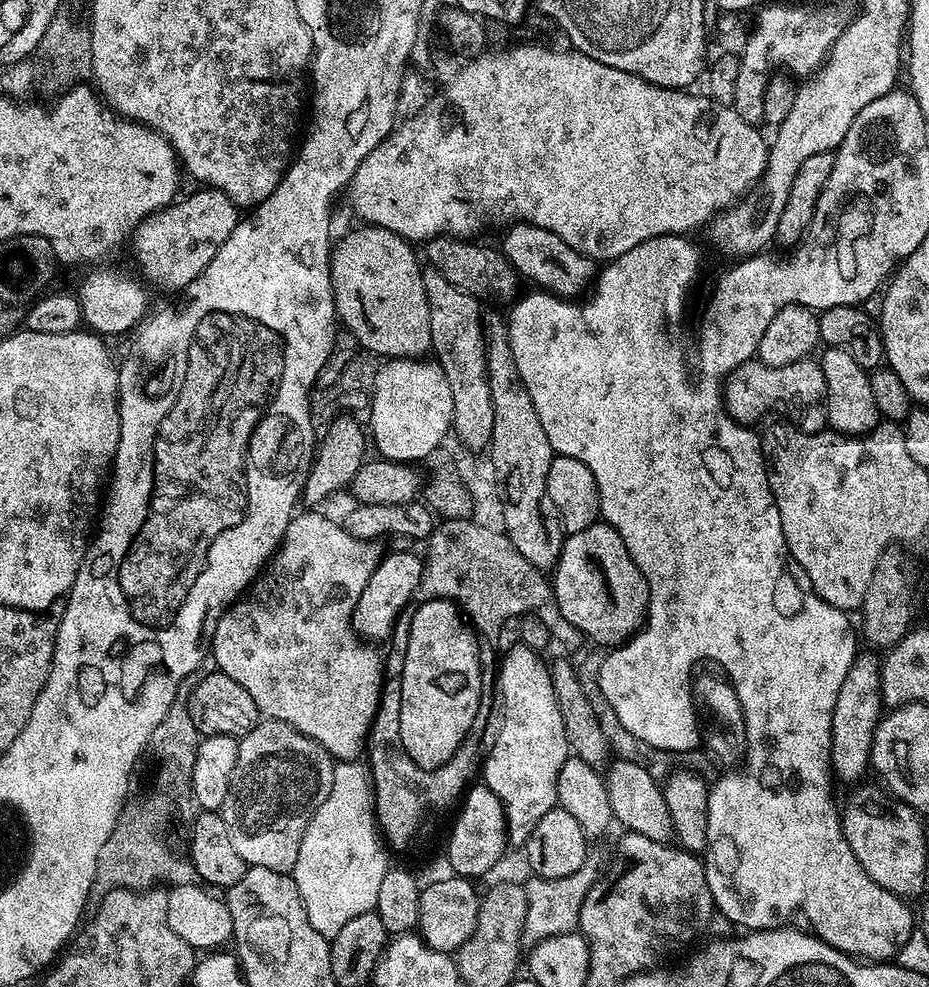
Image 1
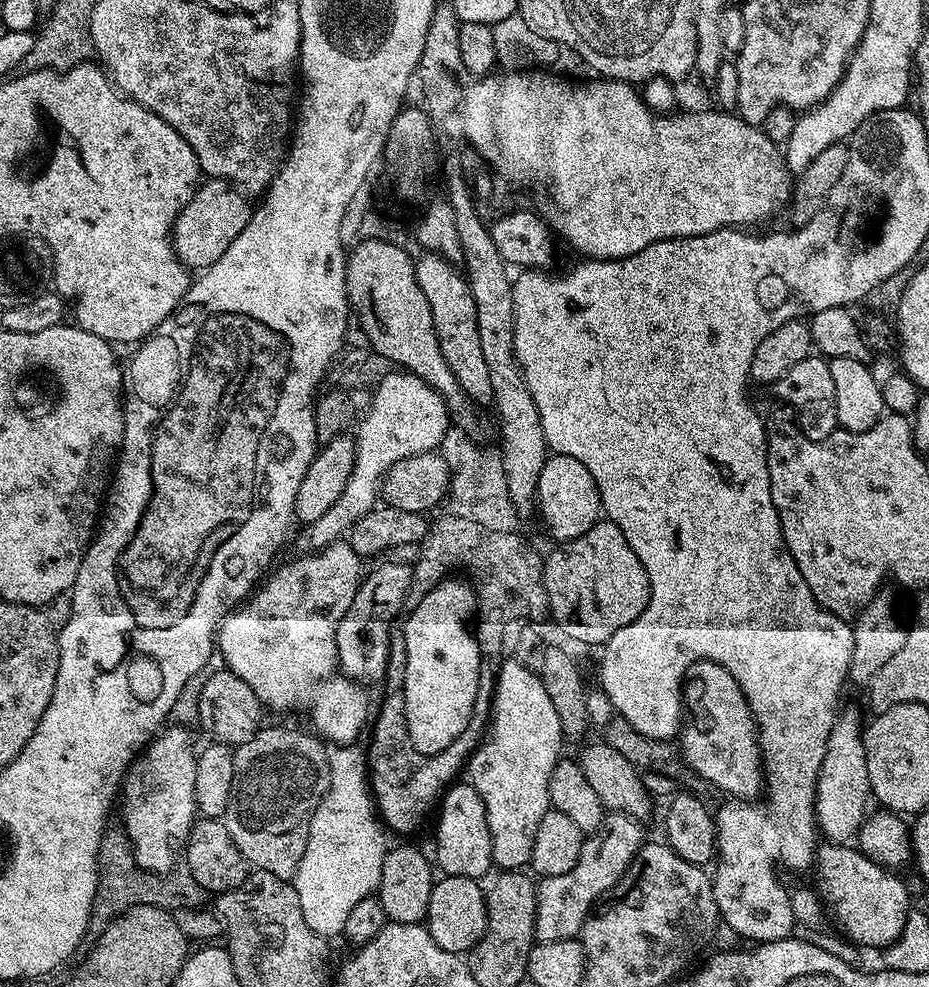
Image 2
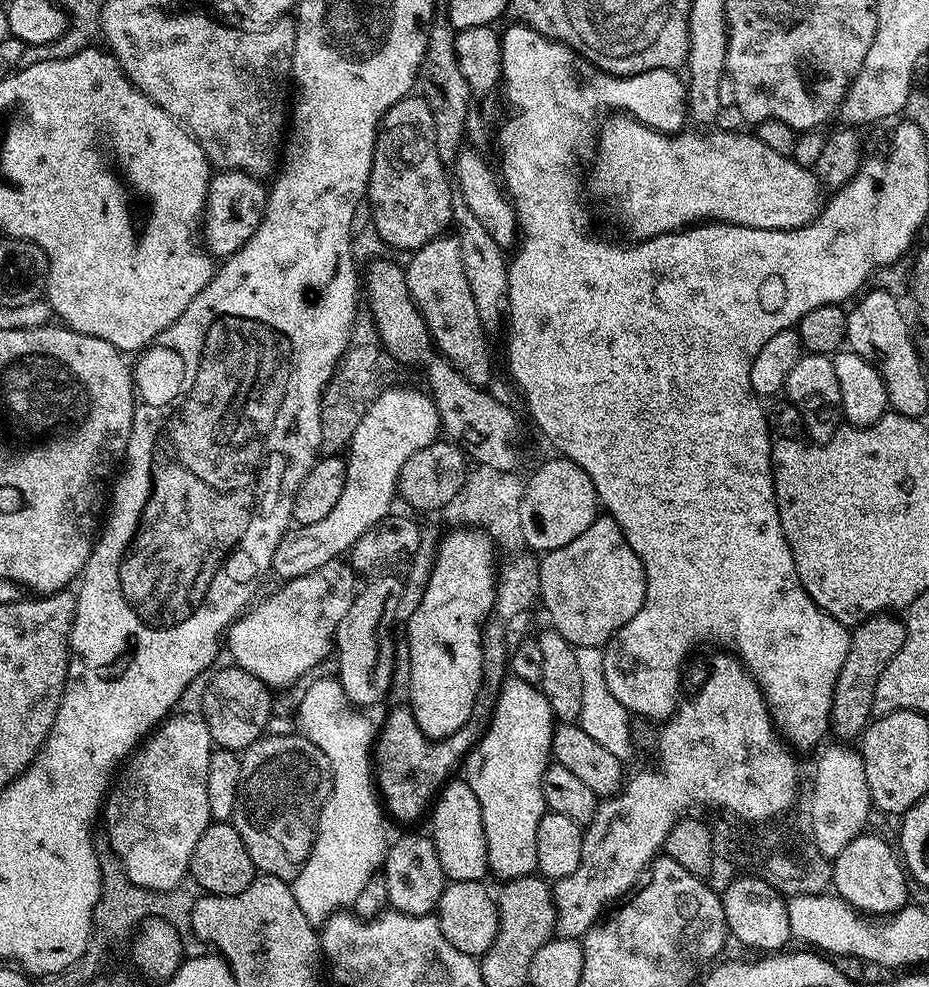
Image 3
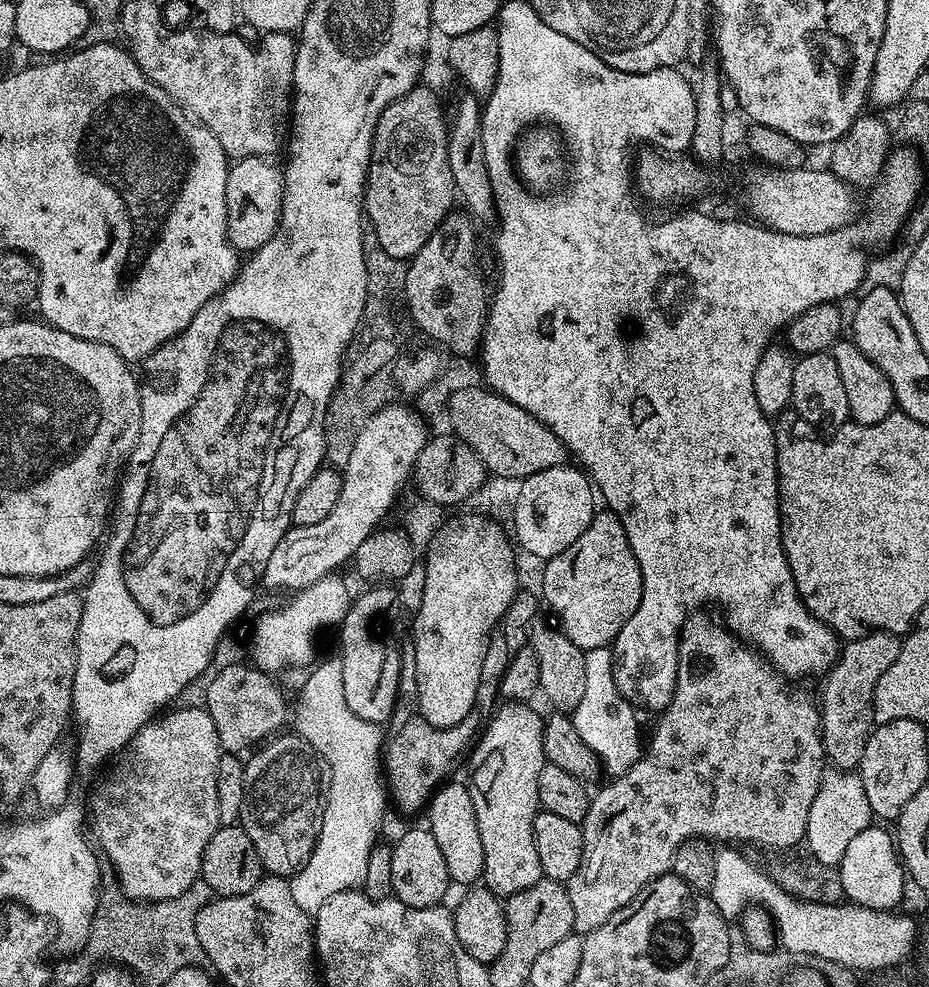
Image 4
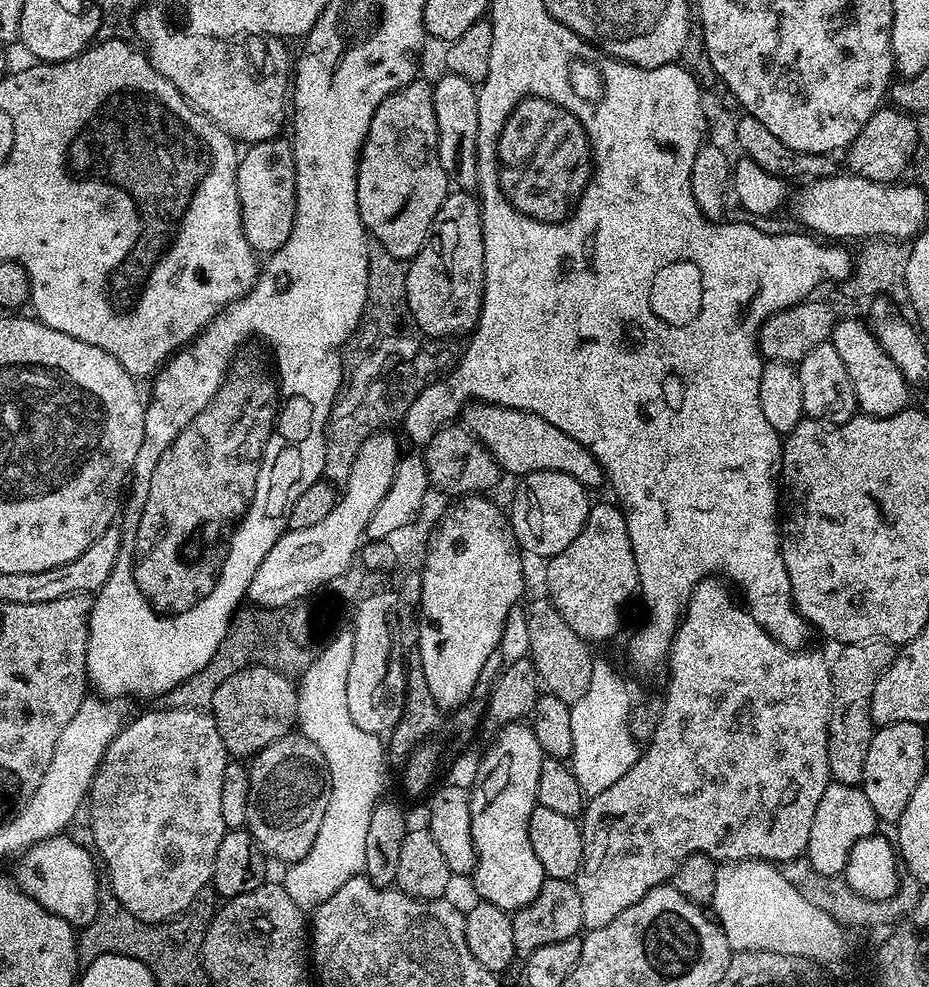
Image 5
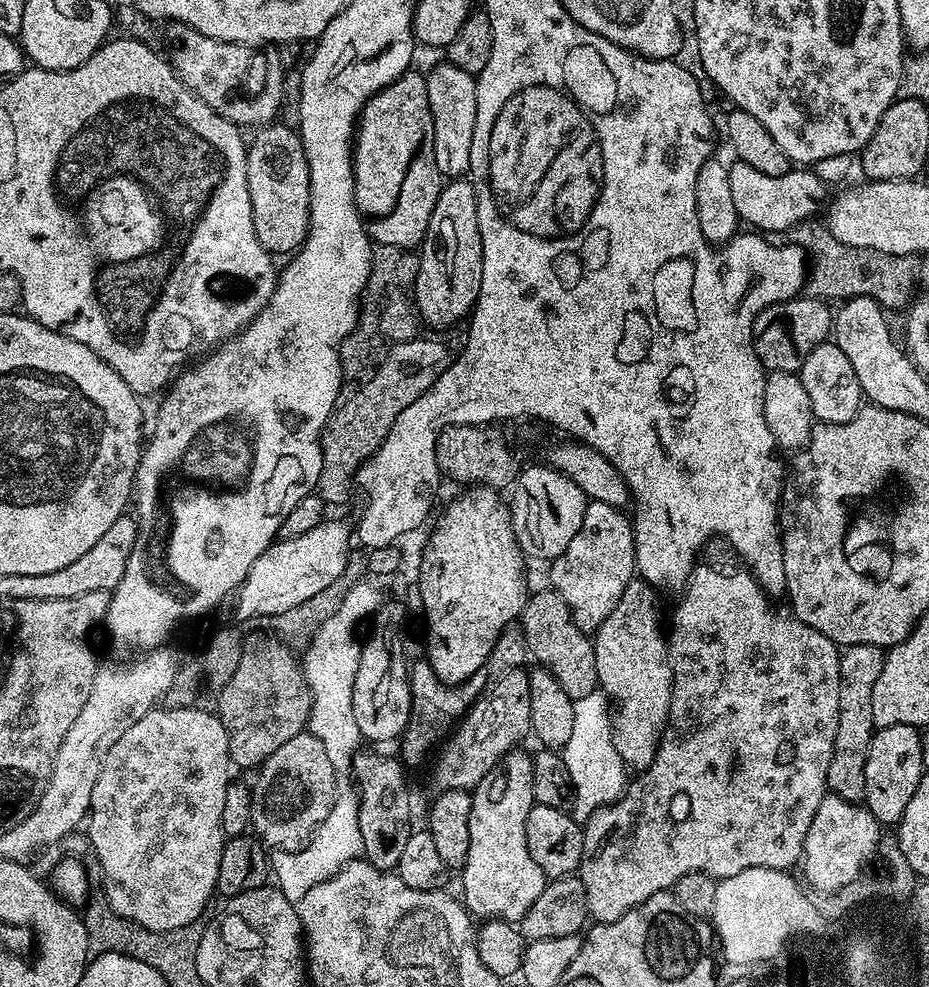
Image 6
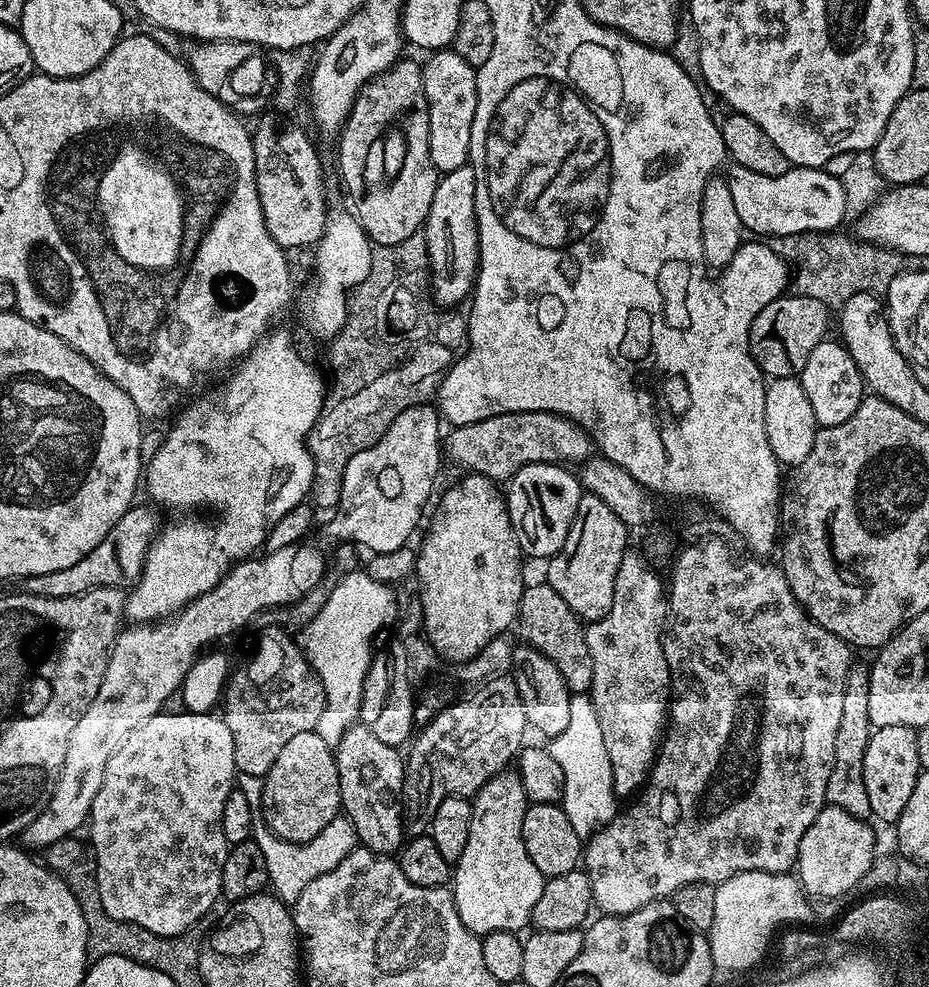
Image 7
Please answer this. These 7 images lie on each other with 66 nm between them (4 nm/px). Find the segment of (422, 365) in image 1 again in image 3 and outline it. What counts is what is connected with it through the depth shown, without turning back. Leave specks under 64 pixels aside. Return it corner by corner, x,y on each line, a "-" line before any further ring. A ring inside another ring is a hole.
388,388
381,396
373,395
365,416
358,423
355,442
347,446
345,485
334,510
322,522
296,526
285,532
278,542
278,550
274,550
271,571
287,582
310,574
332,560
340,560
343,552
351,553
354,542
393,511
392,499
397,499
396,483
406,458
433,444
441,432
440,415
427,391

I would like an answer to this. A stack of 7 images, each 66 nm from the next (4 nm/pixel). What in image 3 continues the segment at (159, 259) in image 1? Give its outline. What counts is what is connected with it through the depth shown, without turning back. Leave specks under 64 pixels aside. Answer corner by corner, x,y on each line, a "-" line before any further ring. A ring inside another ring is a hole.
220,170
208,184
208,202
202,217
202,240
216,258
233,256
258,230
268,206
268,188
257,177
246,172

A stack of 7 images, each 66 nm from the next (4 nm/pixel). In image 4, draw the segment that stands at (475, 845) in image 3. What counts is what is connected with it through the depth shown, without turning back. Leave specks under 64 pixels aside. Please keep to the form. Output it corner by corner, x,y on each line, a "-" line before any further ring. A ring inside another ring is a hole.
444,782
433,792
431,800
428,801
426,807
426,826
434,834
435,840
438,842
439,848
442,849
442,858
446,858
446,870
448,871
448,879
453,885
468,884
464,886
472,886
483,877
484,859
482,858
482,837
478,835
478,818
474,818
474,802
470,798
470,790
468,784
450,784

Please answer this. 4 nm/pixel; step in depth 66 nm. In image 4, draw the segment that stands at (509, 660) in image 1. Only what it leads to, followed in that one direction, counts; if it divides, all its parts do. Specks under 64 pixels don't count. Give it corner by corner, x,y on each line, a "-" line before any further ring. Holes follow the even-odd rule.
504,702
497,710
496,717
492,721
488,720
478,743
471,749
472,754
472,780
468,784
470,798
474,802
474,818
478,818
478,835
482,837
482,858
484,859
483,883
495,896
507,898
522,890
534,886
542,878
540,863
538,862
538,850
534,850
534,818
537,812
541,811
540,799
538,798
538,774
542,774
545,766
544,747
542,746
542,730
544,729
545,717
539,716
528,702

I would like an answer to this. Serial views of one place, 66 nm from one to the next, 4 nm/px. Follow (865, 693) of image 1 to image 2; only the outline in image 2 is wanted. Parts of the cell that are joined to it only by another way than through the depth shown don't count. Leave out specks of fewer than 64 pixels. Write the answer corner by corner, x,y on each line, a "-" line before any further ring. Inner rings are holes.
847,708
837,715
834,730
830,730
826,758
822,758
816,779
816,823
823,839
828,842
851,841
848,839
859,833
860,825
866,819
868,800
870,804
862,719
854,709

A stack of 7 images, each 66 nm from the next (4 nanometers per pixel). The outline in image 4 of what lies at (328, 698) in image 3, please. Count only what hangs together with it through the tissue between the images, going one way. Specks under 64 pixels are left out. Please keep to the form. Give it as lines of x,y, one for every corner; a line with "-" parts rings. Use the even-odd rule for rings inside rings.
339,658
324,660
318,664
313,667
306,686
294,700
295,735
310,742
310,746
314,746
314,750
322,754
330,770
330,790
316,848
310,854
306,866
302,866
302,870
298,870
290,880
294,902
298,902
298,906
302,906
302,910
309,914
315,914
323,904
330,902
330,898
334,898
334,894
350,892
363,885
366,862
370,862
370,850
378,843
379,836
376,835
384,820
384,800
386,802
386,780
382,775
385,729
381,725
358,718
358,714
354,714
350,706
346,706
346,694
342,690
342,662

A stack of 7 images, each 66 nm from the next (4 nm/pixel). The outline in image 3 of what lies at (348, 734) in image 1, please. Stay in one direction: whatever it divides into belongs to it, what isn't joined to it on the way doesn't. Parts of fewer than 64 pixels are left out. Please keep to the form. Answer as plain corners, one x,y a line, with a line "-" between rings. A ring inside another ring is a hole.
332,560
310,574
281,583
281,588
265,600
257,599
243,615
232,621
226,632
226,648
236,659
233,660
235,667
254,674
254,678
276,690
283,690
300,676
309,675
313,671
311,668
318,667
333,651
338,622
346,618
358,591
356,579
358,576
351,563

